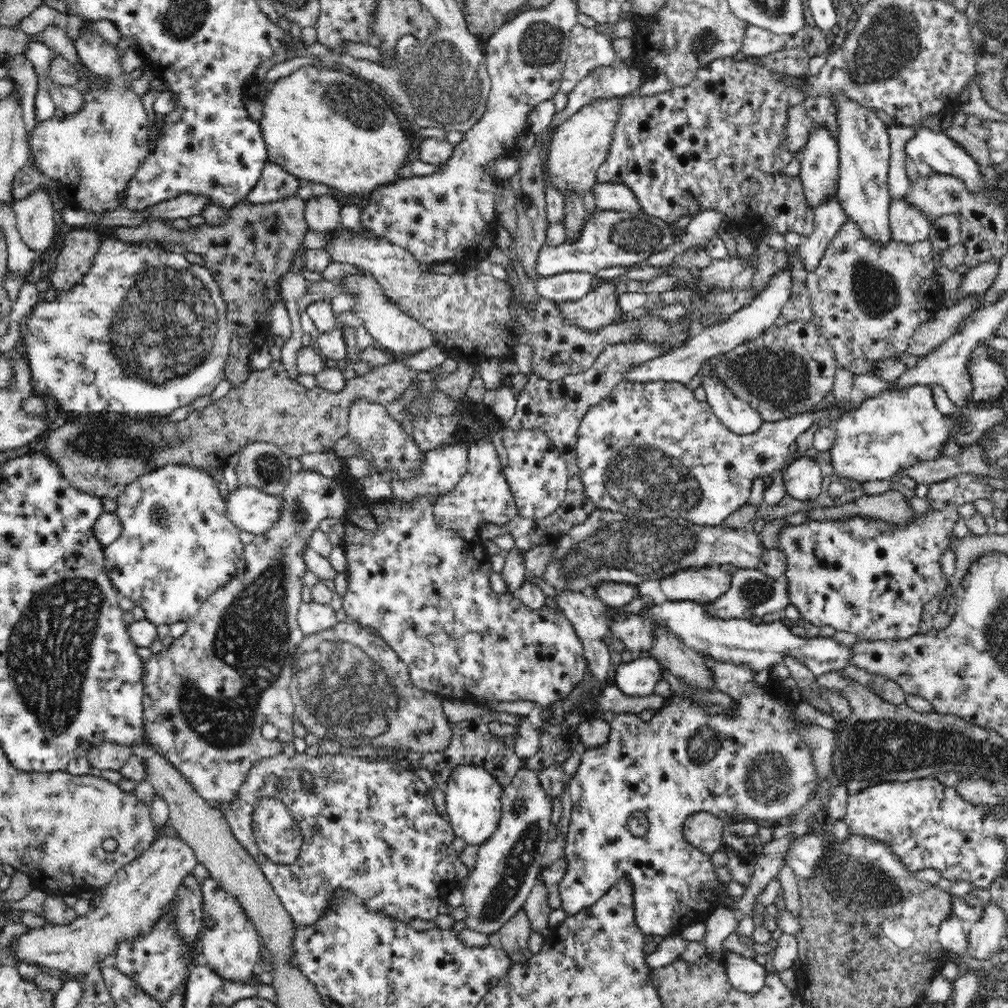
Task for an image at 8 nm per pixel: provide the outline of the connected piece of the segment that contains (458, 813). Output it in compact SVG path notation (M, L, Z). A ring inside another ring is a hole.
M478 764L456 766L442 786L445 791L446 814L450 817L449 824L455 836L468 845L484 845L498 829L504 787L496 777Z

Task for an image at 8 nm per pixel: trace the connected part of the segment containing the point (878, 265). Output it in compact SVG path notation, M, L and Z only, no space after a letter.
M848 218L826 247L819 265L803 275L812 299L811 321L829 341L840 368L846 368L854 375L869 375L870 367L877 361L901 357L907 352L909 340L920 324L942 308L941 287L937 283L931 249L928 239L918 243L898 243L890 239L880 245L878 241L864 237L860 227Z

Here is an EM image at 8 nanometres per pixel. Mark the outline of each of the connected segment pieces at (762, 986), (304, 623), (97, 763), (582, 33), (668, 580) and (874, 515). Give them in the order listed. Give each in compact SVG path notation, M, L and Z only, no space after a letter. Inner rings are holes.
M724 952L724 956L726 956L728 982L736 990L752 995L766 989L768 972L764 965L734 952Z
M303 602L297 616L301 631L305 636L324 629L332 628L338 620L336 612L329 604L318 604L317 602Z
M110 741L98 743L86 752L90 766L100 770L116 770L116 772L126 764L131 755L131 747Z
M576 24L570 32L569 53L560 80L560 92L570 94L576 83L596 67L607 67L617 61L610 37L598 33L594 27Z
M717 565L692 567L660 579L667 600L713 603L731 587L731 575Z
M890 490L881 494L862 495L855 501L844 503L840 506L816 506L806 510L810 520L831 521L836 519L849 519L852 517L884 520L890 524L906 524L912 516L914 510L908 506L906 498L902 493L890 494Z

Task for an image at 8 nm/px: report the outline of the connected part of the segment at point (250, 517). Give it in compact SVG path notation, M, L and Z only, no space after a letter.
M238 487L228 492L225 514L240 530L258 535L272 528L280 518L282 498L256 487Z

